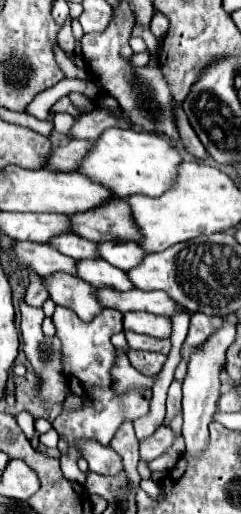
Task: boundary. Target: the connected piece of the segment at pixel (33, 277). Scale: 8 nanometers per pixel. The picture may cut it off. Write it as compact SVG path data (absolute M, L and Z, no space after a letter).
M30 273L30 287L26 291L26 297L24 301L30 305L30 307L42 307L42 303L48 299L48 293L46 289L42 287L42 281L36 273Z

